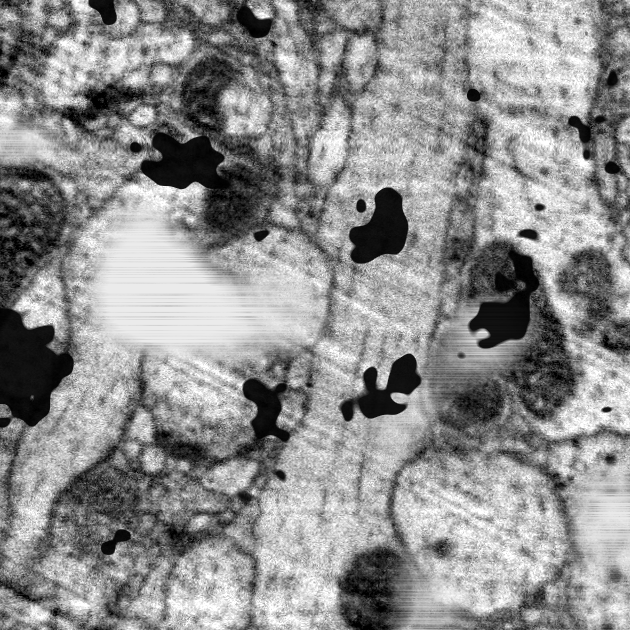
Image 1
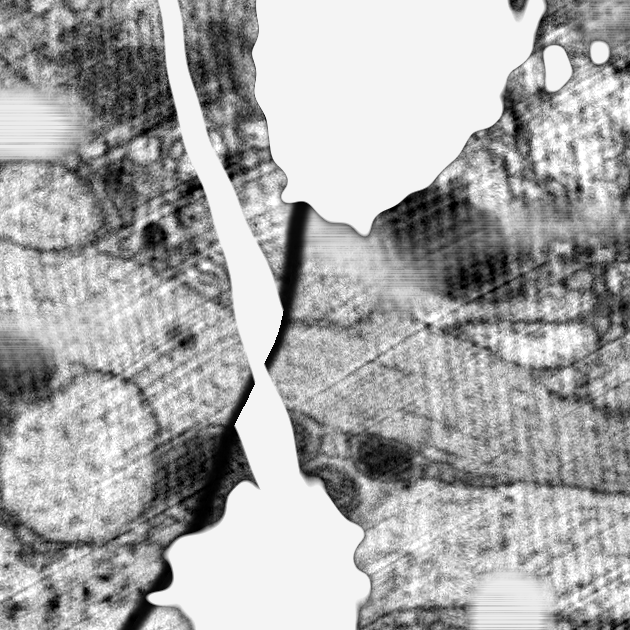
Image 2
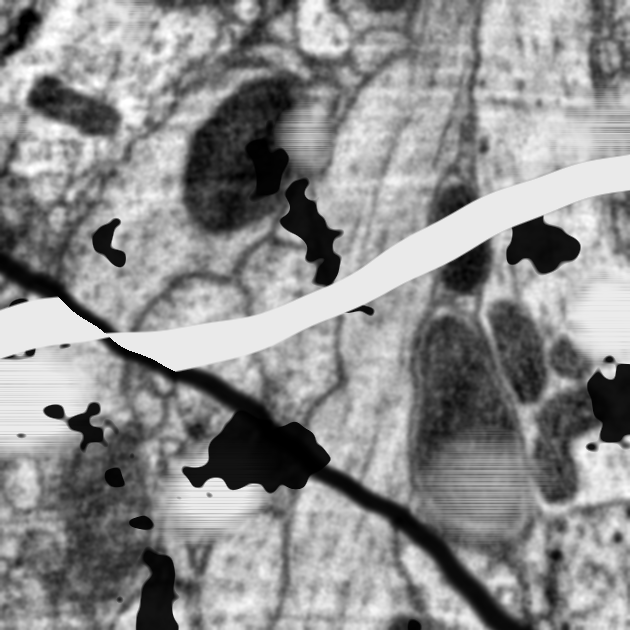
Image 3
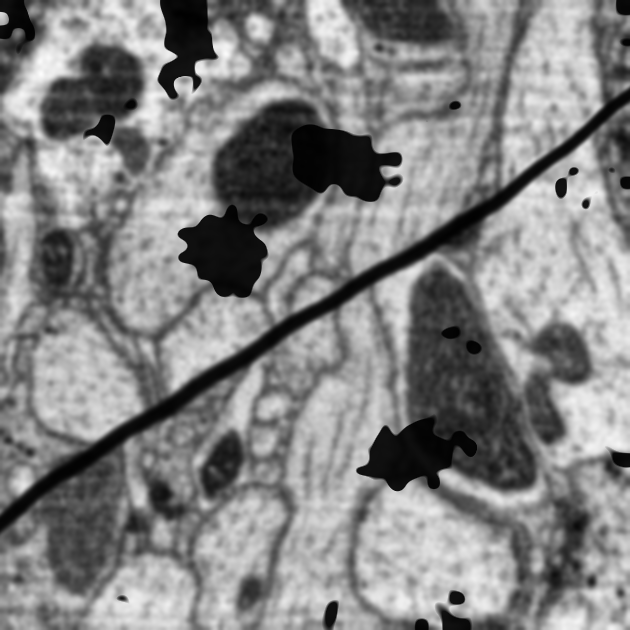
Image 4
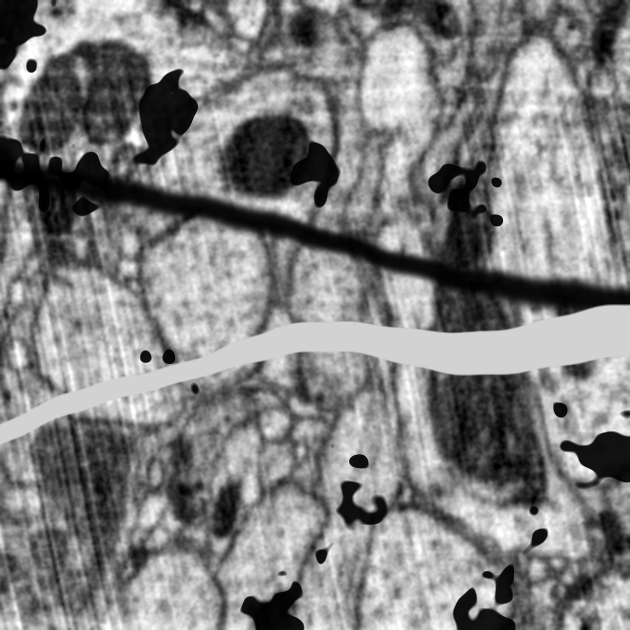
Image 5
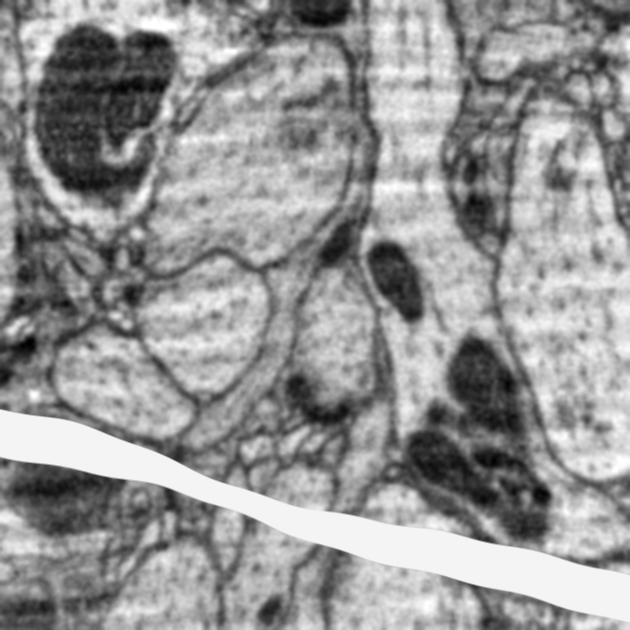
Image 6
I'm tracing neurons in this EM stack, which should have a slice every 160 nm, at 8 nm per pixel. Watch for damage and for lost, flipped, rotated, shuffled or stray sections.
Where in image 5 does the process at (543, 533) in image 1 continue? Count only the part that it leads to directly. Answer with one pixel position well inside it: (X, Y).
(424, 592)

